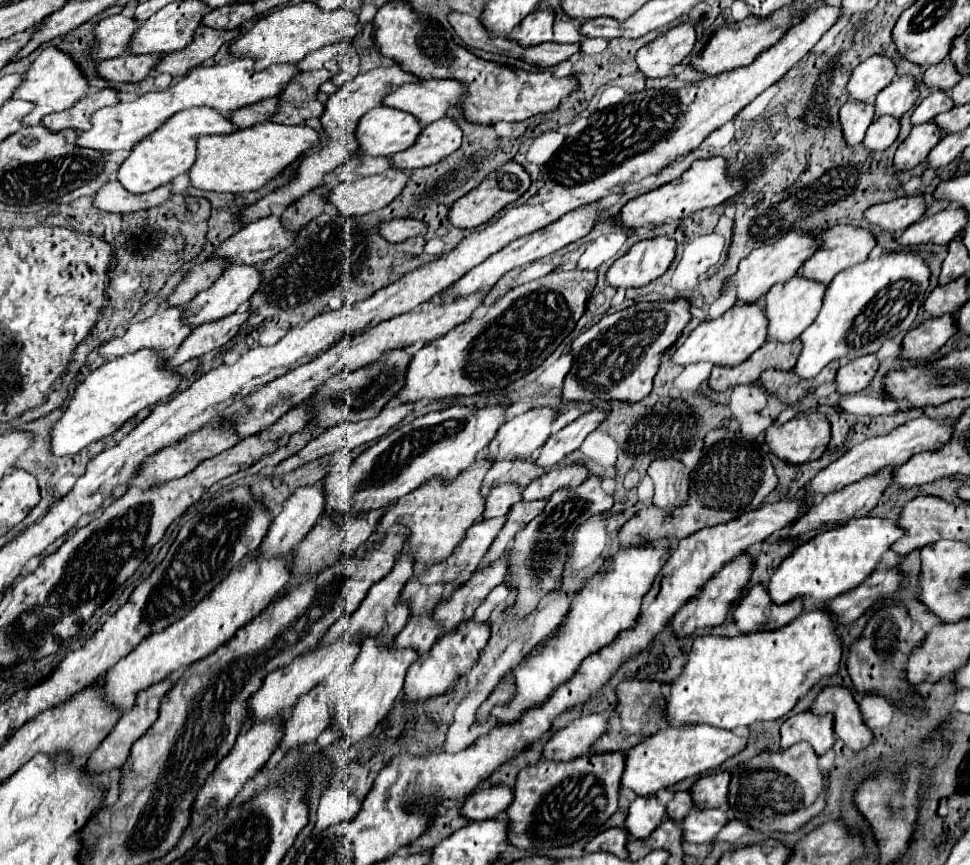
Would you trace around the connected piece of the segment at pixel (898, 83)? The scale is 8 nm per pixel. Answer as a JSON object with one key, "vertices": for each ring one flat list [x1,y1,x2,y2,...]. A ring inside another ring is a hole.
{"vertices":[[911,74,905,76,897,76,889,86,885,86,875,102,875,116,895,116,901,118,915,102,917,102,917,78]]}

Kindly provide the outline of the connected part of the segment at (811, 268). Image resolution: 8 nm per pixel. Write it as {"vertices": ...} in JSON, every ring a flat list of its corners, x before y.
{"vertices":[[837,224,827,228,821,238,819,250,801,266,805,278,829,284,835,274,845,270,845,266,855,266,865,262,875,246,875,236,867,228,855,228]]}

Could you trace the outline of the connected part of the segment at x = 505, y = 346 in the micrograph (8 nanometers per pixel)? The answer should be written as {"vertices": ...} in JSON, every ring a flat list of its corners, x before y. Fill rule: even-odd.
{"vertices":[[555,270,543,278,531,280,507,292,499,298,481,318,469,318,449,330,445,336,425,344,421,350,415,352,409,370,407,370,407,384,395,396,399,402,419,402,419,400,439,400,451,396,469,396,479,392,489,392,497,388,505,388,515,380,523,378,531,370,543,364,543,360,555,352,555,348,567,338,567,334,575,328,579,318,585,312,587,300,597,284,597,270]]}

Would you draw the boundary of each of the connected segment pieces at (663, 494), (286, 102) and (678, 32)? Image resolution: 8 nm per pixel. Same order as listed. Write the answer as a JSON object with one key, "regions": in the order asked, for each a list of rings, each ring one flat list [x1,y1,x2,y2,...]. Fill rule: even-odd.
{"regions":[[[657,458,651,462,647,474,655,484,655,506,673,510,685,504,689,490,689,470,681,462,673,458]],[[326,69,301,71,293,76,285,90,281,90,279,108,271,122,277,124,297,124,309,118,320,118,324,105,317,101,319,86,331,80,332,74]],[[691,22,673,26,637,52,639,70,647,78,663,78,693,50,693,44,695,26]]]}

